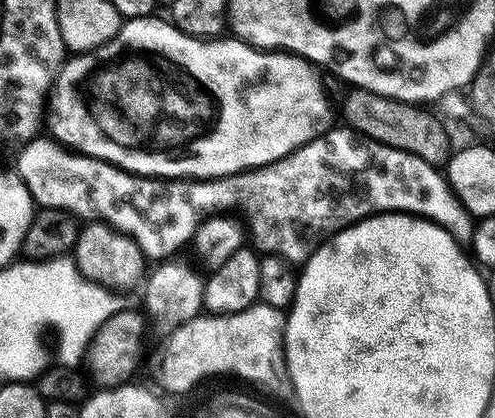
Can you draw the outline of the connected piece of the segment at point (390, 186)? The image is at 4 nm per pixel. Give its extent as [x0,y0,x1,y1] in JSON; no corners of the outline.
[16,125,475,265]

